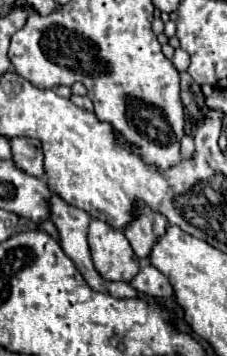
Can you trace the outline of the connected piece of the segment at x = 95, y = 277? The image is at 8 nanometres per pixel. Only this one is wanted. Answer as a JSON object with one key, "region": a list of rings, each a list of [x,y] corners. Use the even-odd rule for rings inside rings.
{"region":[[[53,194],[53,206],[49,206],[49,210],[53,210],[51,222],[55,224],[55,228],[57,228],[57,232],[59,232],[61,248],[63,248],[65,254],[75,262],[77,270],[83,274],[85,282],[87,282],[93,290],[107,292],[107,294],[113,296],[113,298],[137,298],[137,296],[141,296],[141,294],[139,294],[137,290],[133,290],[127,282],[111,282],[111,280],[105,280],[105,278],[101,278],[101,274],[95,270],[93,260],[91,260],[91,252],[89,252],[89,244],[87,244],[87,228],[89,228],[89,220],[91,220],[91,218],[89,218],[83,210],[75,208],[75,206],[71,206],[71,204],[67,204],[67,202],[63,202],[61,198],[57,198],[57,194]]]}

